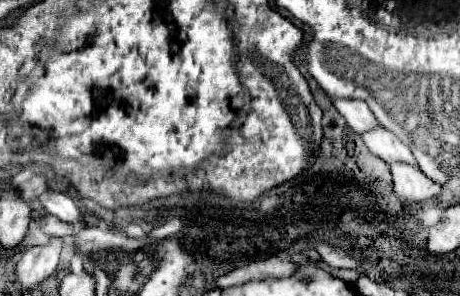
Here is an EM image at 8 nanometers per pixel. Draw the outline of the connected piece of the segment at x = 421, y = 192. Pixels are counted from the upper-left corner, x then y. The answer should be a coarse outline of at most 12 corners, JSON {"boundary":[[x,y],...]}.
{"boundary":[[393,163],[395,193],[409,203],[441,195],[441,187],[407,163]]}

